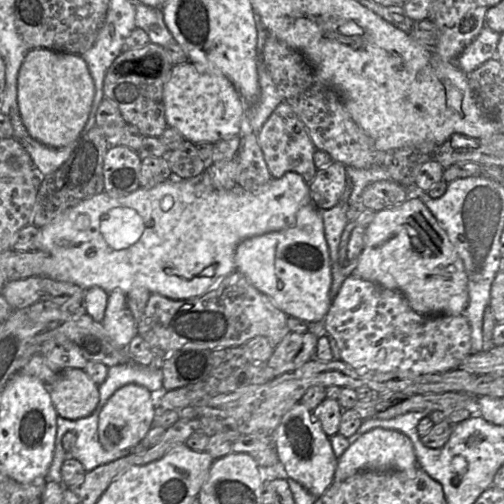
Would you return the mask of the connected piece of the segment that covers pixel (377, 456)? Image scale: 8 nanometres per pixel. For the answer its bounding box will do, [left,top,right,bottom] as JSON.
[334,428,418,481]

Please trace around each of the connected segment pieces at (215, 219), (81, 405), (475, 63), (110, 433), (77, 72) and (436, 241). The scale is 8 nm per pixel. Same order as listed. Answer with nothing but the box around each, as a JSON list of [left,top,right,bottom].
[[40,172,312,300],[50,369,99,420],[456,26,498,75],[98,384,161,452],[17,49,95,148],[353,197,469,316]]

